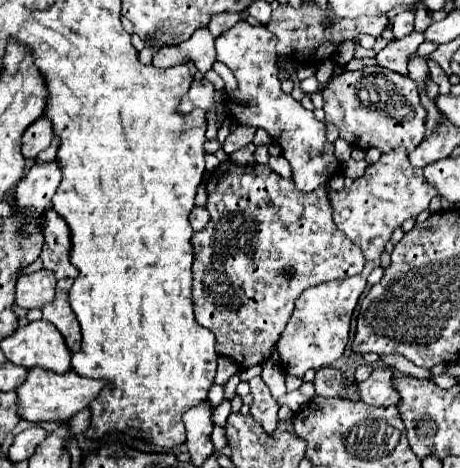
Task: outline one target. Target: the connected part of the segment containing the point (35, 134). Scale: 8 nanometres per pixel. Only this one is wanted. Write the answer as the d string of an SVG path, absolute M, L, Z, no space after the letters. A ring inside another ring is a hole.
M46 117L34 121L22 135L22 153L26 159L34 159L52 141L52 125Z

